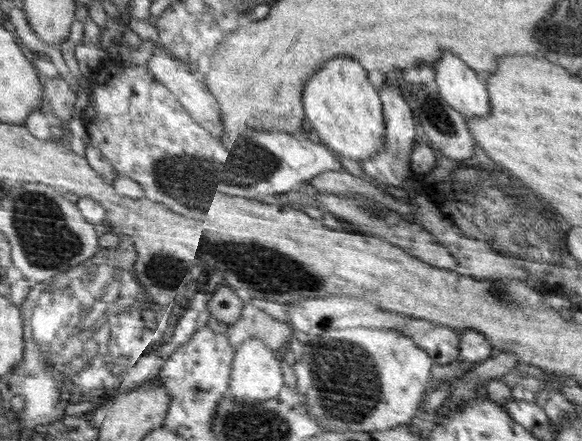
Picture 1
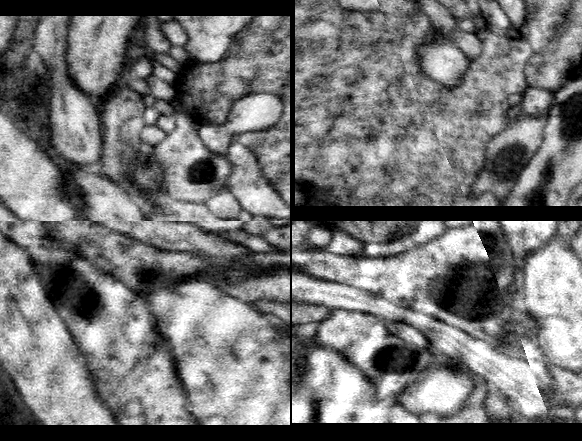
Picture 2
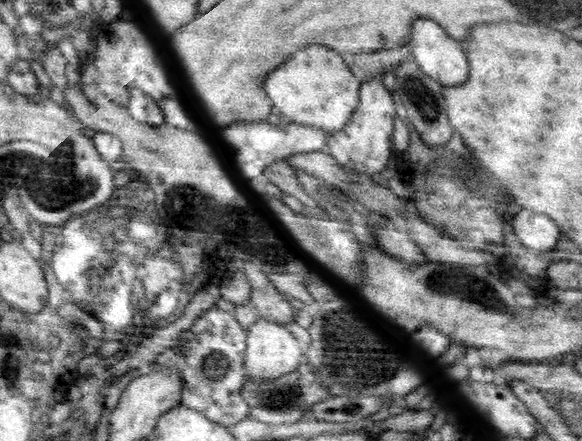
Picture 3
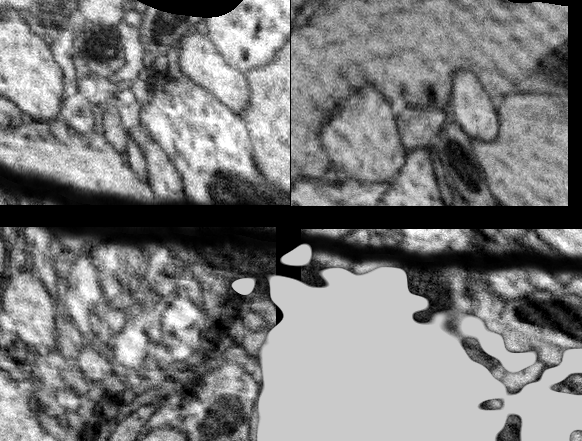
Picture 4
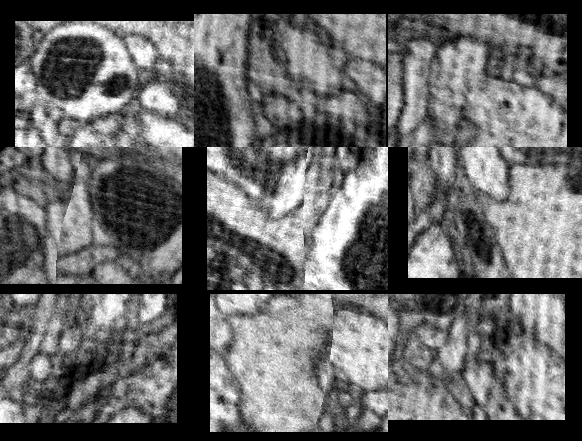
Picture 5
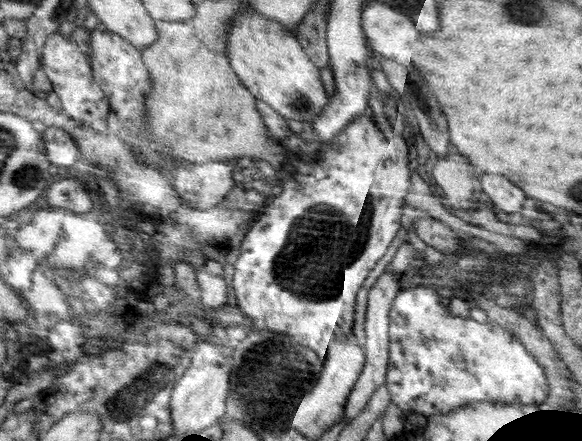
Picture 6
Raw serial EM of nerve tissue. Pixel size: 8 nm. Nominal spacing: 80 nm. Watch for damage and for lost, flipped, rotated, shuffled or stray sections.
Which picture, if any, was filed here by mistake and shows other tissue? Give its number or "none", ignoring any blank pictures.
2

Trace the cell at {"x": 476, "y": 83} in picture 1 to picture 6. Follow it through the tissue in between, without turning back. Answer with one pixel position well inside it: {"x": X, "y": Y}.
{"x": 392, "y": 34}

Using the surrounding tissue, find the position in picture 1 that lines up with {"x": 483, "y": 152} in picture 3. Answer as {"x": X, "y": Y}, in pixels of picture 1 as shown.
{"x": 509, "y": 169}

